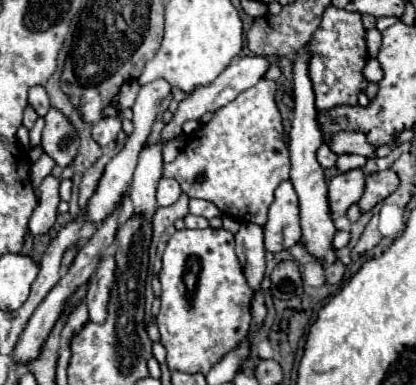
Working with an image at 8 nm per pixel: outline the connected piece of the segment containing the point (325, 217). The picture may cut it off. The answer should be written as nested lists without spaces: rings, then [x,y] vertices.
[[[303,49],[301,53],[297,53],[295,57],[295,65],[293,65],[293,121],[291,121],[291,131],[289,131],[289,155],[291,155],[291,183],[299,195],[299,209],[301,209],[301,243],[307,247],[307,251],[311,251],[311,255],[315,255],[315,259],[323,265],[335,235],[335,225],[331,219],[331,211],[329,211],[329,199],[327,199],[327,179],[325,179],[325,171],[319,165],[315,153],[317,149],[325,143],[323,141],[323,131],[321,125],[317,121],[317,109],[315,109],[315,93],[313,93],[313,83],[311,77],[307,75],[307,63],[309,63],[311,55],[307,49]]]

